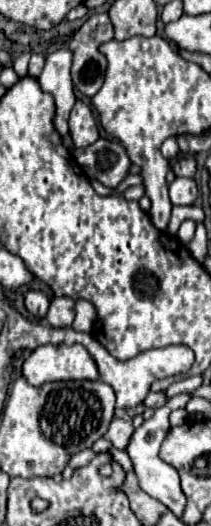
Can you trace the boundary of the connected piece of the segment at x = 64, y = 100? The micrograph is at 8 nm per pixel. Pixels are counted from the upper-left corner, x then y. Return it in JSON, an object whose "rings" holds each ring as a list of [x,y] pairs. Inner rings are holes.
{"rings":[[[68,48],[48,54],[46,66],[38,76],[41,89],[54,96],[56,106],[54,126],[60,136],[68,134],[68,118],[76,102],[70,73],[72,57],[73,54]]]}

